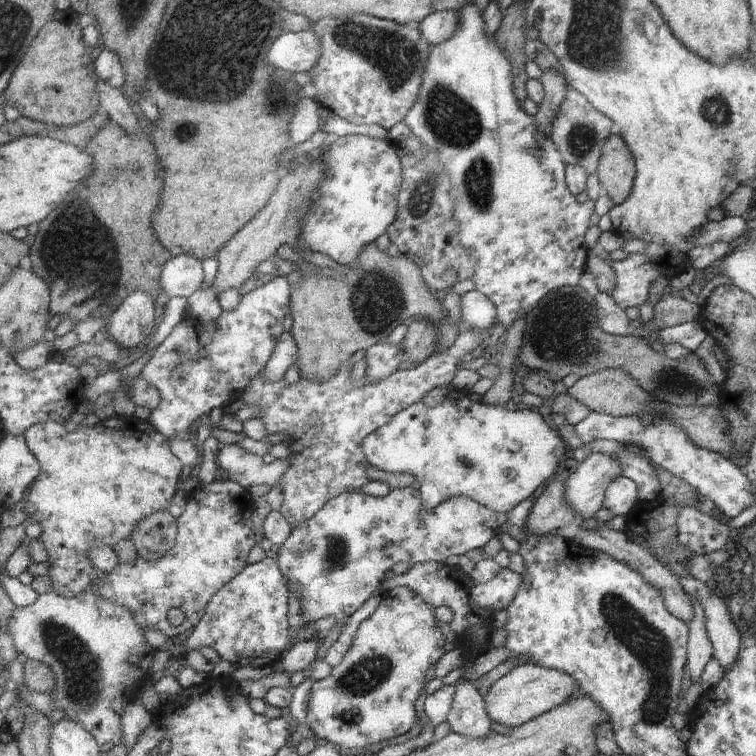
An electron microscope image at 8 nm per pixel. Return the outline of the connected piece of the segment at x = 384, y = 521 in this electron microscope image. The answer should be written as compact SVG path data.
M410 486L393 489L384 497L373 497L361 492L353 493L345 491L343 494L331 499L313 518L310 518L309 521L302 522L302 525L297 525L292 529L291 536L279 547L277 562L288 583L288 590L298 598L300 608L304 611L302 624L305 626L307 624L313 624L313 622L317 622L317 620L329 618L329 616L332 616L337 621L344 621L349 618L349 616L353 616L375 592L383 591L383 576L385 576L397 562L411 562L411 564L414 565L429 561L444 561L447 560L449 556L453 556L453 554L461 556L461 554L465 554L465 552L477 550L477 548L485 546L491 538L495 538L495 536L499 534L500 525L497 513L467 495L449 498L448 501L442 502L436 509L431 511L427 506L424 506L422 502L422 491Z

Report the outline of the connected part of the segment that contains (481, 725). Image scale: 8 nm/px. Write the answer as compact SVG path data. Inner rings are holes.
M467 678L459 682L456 689L456 700L453 701L447 720L451 732L486 739L493 733L493 728L484 696L479 694L479 690Z

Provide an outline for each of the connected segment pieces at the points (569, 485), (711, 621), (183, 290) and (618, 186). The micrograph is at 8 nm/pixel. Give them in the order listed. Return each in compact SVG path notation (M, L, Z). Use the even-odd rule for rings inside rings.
M590 453L566 482L565 500L571 510L584 520L592 518L602 508L609 481L620 474L620 464L614 457Z
M691 576L678 580L691 599L696 599L704 612L704 627L712 646L712 657L723 667L735 661L740 649L740 628L729 617L723 596L713 591L713 583L704 583Z
M182 254L173 257L162 273L162 288L171 296L193 296L205 282L203 264L194 255Z
M610 135L601 148L601 158L595 172L601 186L614 205L620 205L632 192L635 162L627 143L617 135Z

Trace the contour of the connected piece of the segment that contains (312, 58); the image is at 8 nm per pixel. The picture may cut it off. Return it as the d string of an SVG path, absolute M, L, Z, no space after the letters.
M313 31L283 34L269 50L269 62L280 71L310 72L320 61L322 40Z

